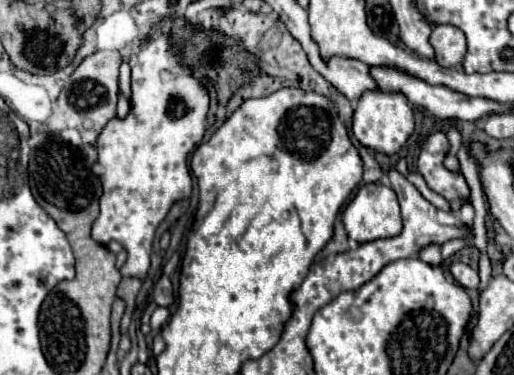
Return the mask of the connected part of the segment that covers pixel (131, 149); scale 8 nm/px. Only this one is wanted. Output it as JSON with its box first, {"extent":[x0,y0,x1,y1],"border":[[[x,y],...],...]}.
{"extent":[93,34,209,280],"border":[[[161,34],[149,42],[131,62],[131,112],[125,120],[113,118],[107,122],[99,134],[99,164],[103,166],[103,196],[101,214],[93,224],[95,242],[107,246],[111,240],[119,242],[127,250],[127,260],[121,266],[123,276],[135,276],[143,280],[149,270],[149,254],[155,236],[155,228],[167,216],[169,208],[177,200],[185,200],[191,194],[191,174],[189,174],[189,152],[193,152],[203,140],[203,120],[209,112],[209,90],[193,72],[181,64],[181,54],[175,52],[169,34]]]}

